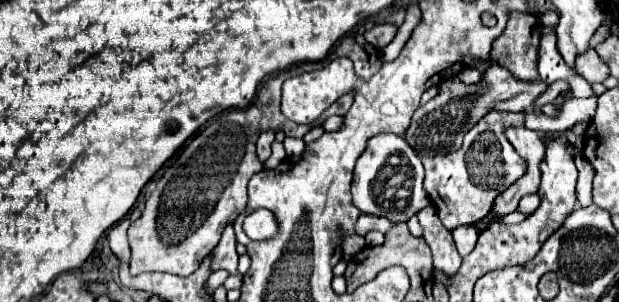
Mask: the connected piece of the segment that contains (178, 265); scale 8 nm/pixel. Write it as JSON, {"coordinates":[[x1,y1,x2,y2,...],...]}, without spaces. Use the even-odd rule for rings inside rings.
{"coordinates":[[300,64,268,78,248,108,216,116,202,132,186,142,174,164,170,164,152,184,142,216,128,228,132,276,154,270,190,276,200,266,202,258,216,248,224,226,234,222,238,214,246,210,246,188,250,176,264,170,256,156,256,140,260,132,280,130,286,136,302,138,312,128,310,124,296,124,280,112,282,82,306,68,312,68,312,64]]}

